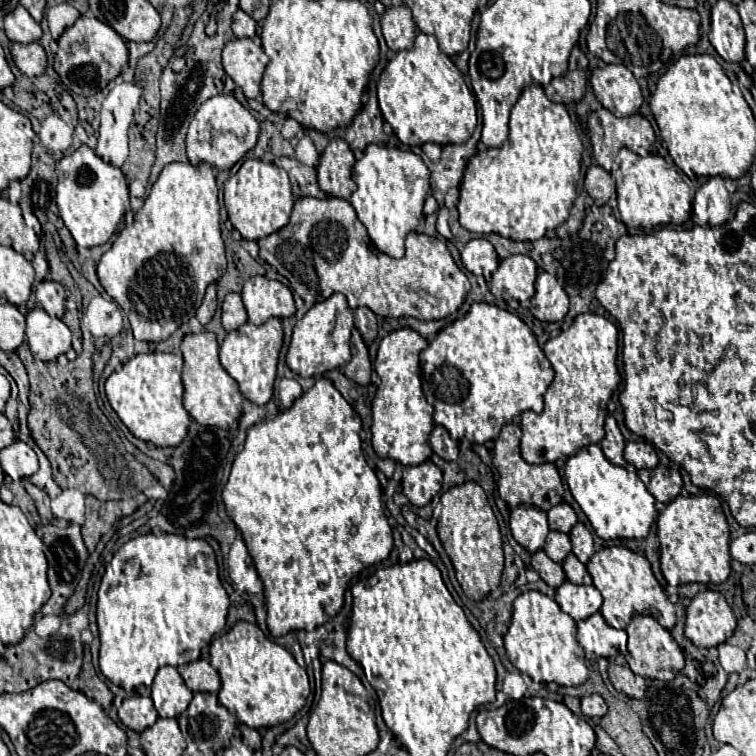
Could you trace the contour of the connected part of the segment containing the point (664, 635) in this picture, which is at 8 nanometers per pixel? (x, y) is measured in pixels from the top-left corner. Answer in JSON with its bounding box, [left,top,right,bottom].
[627,615,685,681]

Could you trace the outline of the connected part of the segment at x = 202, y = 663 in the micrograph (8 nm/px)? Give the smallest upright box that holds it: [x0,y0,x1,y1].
[181,659,221,693]

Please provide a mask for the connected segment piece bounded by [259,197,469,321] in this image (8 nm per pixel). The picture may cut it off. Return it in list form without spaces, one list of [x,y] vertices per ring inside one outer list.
[[[301,197],[293,205],[291,221],[283,229],[271,233],[261,241],[259,257],[273,269],[277,269],[279,275],[289,279],[291,289],[305,301],[307,309],[311,309],[315,303],[329,299],[333,293],[339,291],[345,293],[349,307],[365,305],[379,317],[389,319],[415,317],[419,321],[431,321],[455,313],[469,293],[469,281],[465,273],[455,265],[447,245],[437,237],[429,237],[425,233],[409,233],[405,241],[405,251],[407,253],[401,259],[393,259],[381,253],[377,247],[373,247],[363,223],[357,219],[355,209],[349,201],[337,197]]]

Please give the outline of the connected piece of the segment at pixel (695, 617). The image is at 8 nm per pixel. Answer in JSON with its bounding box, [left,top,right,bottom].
[685,589,737,647]

